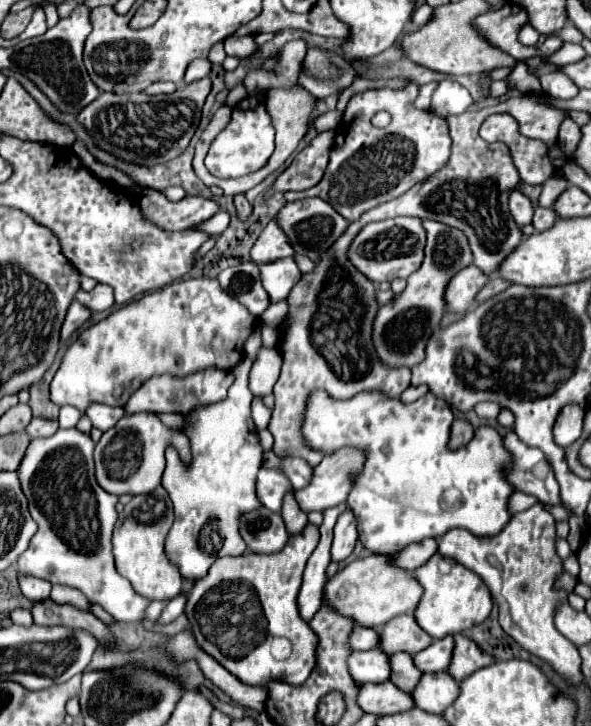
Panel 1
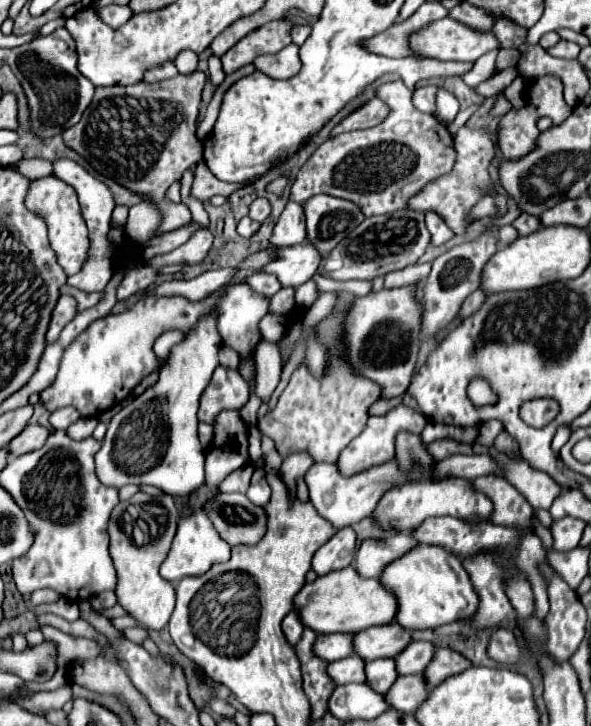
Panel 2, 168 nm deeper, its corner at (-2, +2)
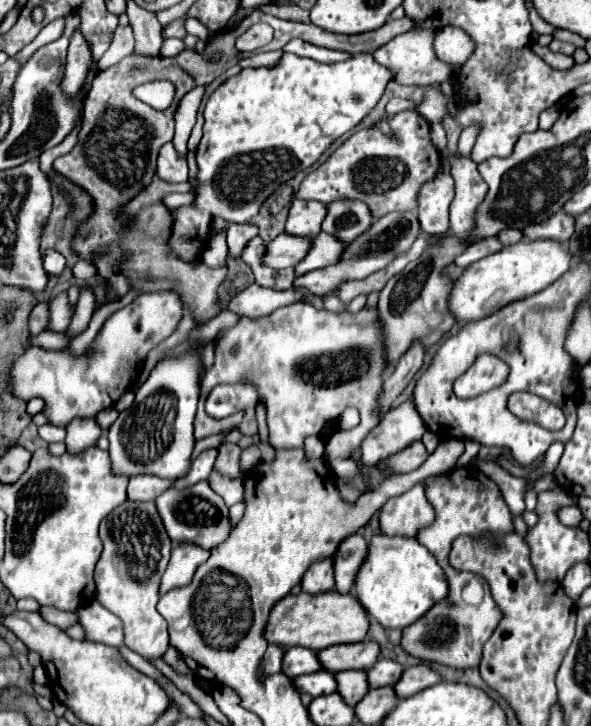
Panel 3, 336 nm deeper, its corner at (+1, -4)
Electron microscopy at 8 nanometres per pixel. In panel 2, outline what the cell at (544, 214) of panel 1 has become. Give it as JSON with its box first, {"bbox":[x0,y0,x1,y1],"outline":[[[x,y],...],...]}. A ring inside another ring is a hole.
{"bbox":[511,213,539,235],"outline":[[[523,213],[511,225],[519,231],[519,235],[529,235],[529,233],[535,233],[539,229],[539,217]]]}

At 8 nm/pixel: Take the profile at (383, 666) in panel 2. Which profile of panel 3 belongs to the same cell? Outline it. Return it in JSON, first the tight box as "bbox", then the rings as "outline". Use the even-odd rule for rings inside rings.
{"bbox":[336,671,370,707],"outline":[[[340,671],[336,673],[336,679],[340,683],[340,695],[344,695],[344,699],[352,703],[352,707],[360,703],[360,699],[370,691],[370,681],[366,671]]]}

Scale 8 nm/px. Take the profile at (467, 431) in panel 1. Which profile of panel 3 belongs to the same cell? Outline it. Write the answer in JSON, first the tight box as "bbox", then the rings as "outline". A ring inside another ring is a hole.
{"bbox":[378,441,428,473],"outline":[[[416,441],[412,443],[412,447],[406,447],[406,451],[392,455],[392,459],[380,463],[378,467],[390,467],[394,473],[410,473],[418,469],[426,459],[428,459],[428,451],[424,449],[423,443]]]}

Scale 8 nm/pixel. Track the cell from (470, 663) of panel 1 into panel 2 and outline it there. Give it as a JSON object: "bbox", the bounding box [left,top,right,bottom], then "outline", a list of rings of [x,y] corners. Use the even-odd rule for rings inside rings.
{"bbox":[423,649,471,689],"outline":[[[435,649],[435,657],[427,665],[427,669],[423,671],[423,677],[425,677],[427,687],[433,689],[439,683],[443,683],[447,677],[457,675],[457,673],[469,669],[469,667],[471,667],[471,663],[463,655],[459,655],[457,651]]]}

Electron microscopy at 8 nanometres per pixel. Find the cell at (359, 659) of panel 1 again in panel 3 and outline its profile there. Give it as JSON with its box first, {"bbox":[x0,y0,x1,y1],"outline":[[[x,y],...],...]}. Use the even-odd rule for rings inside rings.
{"bbox":[294,671,338,697],"outline":[[[316,671],[312,675],[302,675],[300,679],[294,679],[294,685],[298,691],[306,691],[312,697],[320,697],[320,695],[328,695],[338,691],[338,681],[336,681],[336,673],[332,671]]]}

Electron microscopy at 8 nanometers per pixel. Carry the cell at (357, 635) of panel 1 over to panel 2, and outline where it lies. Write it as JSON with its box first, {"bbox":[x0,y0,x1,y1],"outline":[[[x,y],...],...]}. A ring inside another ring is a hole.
{"bbox":[313,633,353,663],"outline":[[[347,633],[317,635],[315,645],[313,645],[315,657],[319,657],[319,659],[323,659],[327,663],[333,663],[333,661],[339,661],[343,657],[349,657],[353,653],[351,637],[353,635],[347,635]]]}

